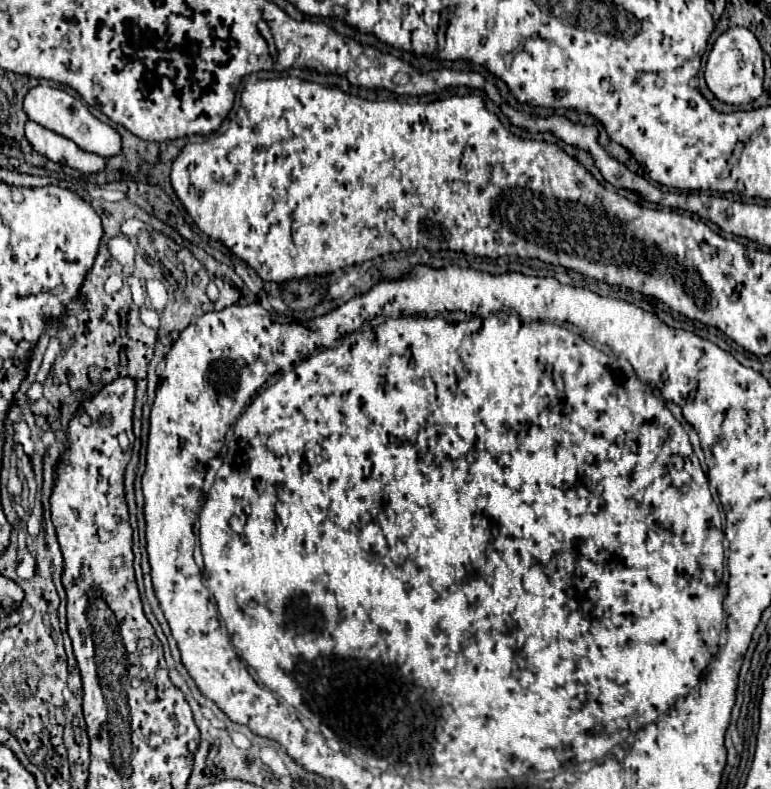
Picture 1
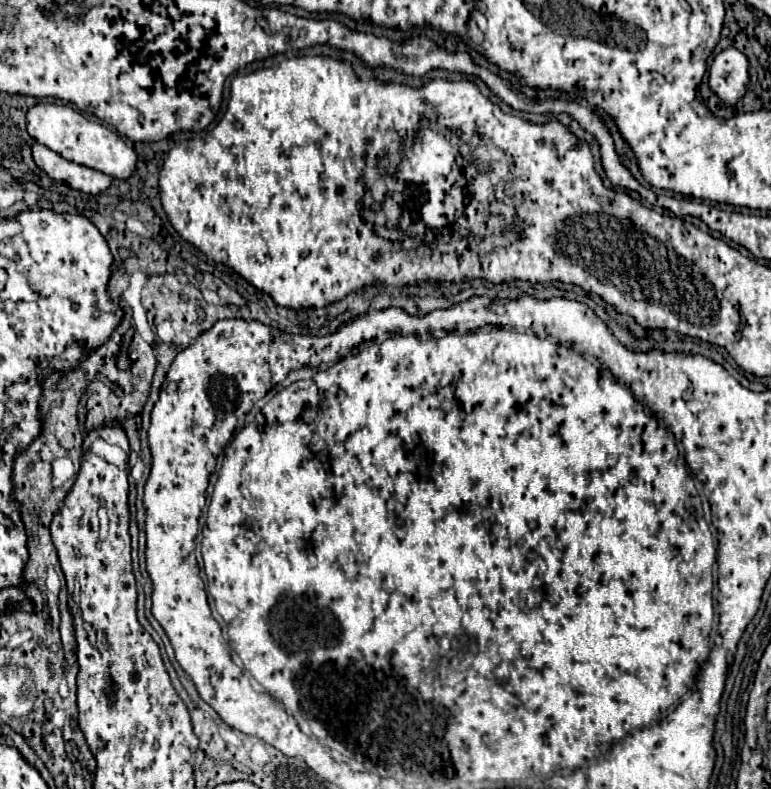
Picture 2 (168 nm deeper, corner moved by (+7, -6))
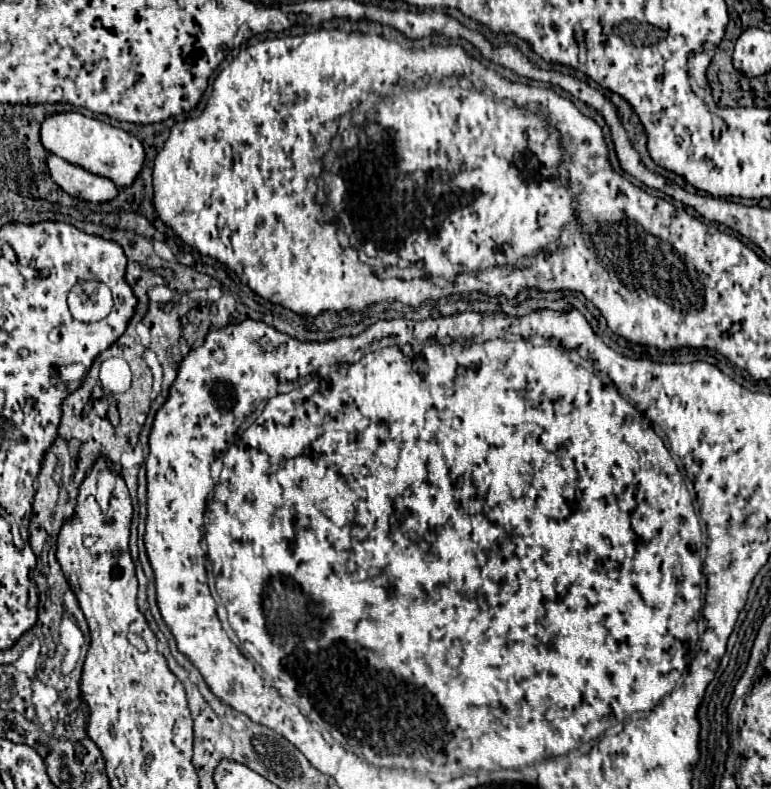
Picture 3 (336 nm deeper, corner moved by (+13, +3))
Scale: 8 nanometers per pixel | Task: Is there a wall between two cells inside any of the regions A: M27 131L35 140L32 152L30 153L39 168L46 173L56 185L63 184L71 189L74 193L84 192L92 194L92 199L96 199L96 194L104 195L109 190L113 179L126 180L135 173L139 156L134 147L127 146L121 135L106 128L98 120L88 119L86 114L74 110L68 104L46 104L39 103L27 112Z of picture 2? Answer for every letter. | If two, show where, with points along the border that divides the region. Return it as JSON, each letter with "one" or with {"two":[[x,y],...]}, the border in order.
{"A":{"two":[[35,142],[38,141],[49,147],[66,159],[102,171],[112,179]]}}

